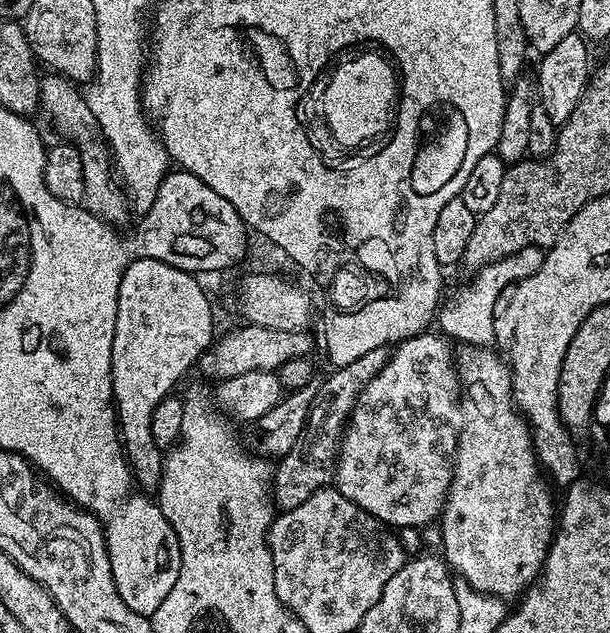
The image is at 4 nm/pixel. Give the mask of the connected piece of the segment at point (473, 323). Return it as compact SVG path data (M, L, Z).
M524 248L507 258L503 258L494 264L485 264L482 268L472 273L473 281L466 288L461 288L453 297L446 299L440 305L435 317L435 324L438 329L450 341L461 341L464 345L474 347L489 346L494 343L493 338L493 315L495 314L495 302L512 284L518 284L523 278L535 274L539 266L543 266L545 252L540 248Z

